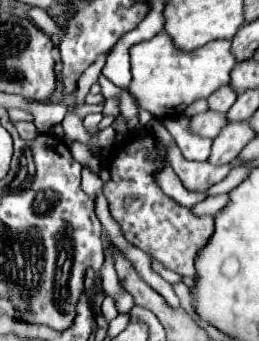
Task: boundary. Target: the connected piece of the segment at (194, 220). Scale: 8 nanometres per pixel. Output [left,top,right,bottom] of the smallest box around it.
[103,132,215,278]

